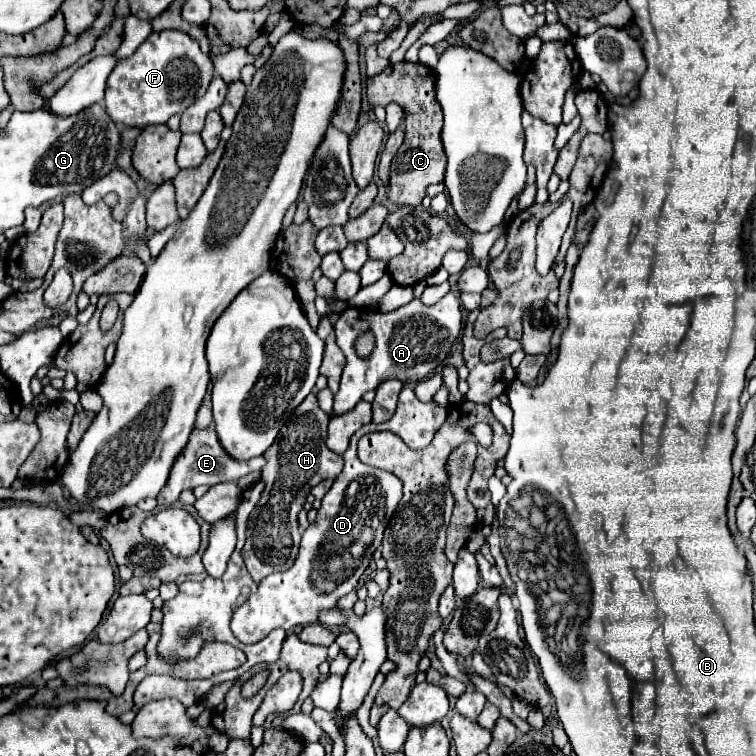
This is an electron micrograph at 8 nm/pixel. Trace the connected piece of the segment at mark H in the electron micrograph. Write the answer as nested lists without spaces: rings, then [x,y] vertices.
[[[308,394],[304,402],[292,412],[292,418],[284,424],[276,442],[264,452],[266,466],[262,468],[264,492],[260,502],[250,514],[246,544],[242,550],[244,564],[250,576],[260,582],[268,574],[288,570],[298,554],[300,534],[298,534],[298,512],[302,510],[310,490],[326,480],[336,478],[342,472],[342,456],[326,446],[326,426],[330,416],[320,410],[314,394]]]

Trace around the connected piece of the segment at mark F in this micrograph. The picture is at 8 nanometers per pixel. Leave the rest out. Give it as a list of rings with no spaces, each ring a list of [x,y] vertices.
[[[178,30],[152,32],[140,48],[126,60],[120,60],[106,84],[106,112],[122,126],[146,128],[166,124],[170,116],[182,114],[194,100],[204,96],[214,76],[214,64],[202,54],[196,40]]]

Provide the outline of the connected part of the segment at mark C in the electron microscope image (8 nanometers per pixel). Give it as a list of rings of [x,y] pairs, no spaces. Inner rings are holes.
[[[392,64],[374,78],[368,78],[366,94],[372,108],[398,104],[406,114],[406,138],[392,162],[388,198],[398,206],[418,206],[430,184],[444,182],[446,170],[446,154],[440,142],[442,110],[434,96],[434,72],[424,64]]]

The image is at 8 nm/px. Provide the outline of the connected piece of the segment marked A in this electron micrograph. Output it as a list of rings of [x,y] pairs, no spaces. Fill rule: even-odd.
[[[448,292],[434,306],[424,306],[420,300],[412,300],[410,304],[400,306],[392,312],[378,312],[372,308],[346,308],[334,322],[334,330],[338,346],[346,358],[350,358],[342,374],[340,390],[334,396],[334,414],[344,414],[352,410],[368,390],[376,390],[384,380],[398,378],[400,382],[420,382],[428,378],[442,364],[452,342],[462,330],[460,300],[454,292]],[[368,330],[376,338],[376,348],[372,350],[370,358],[360,358],[356,354],[356,340]]]

